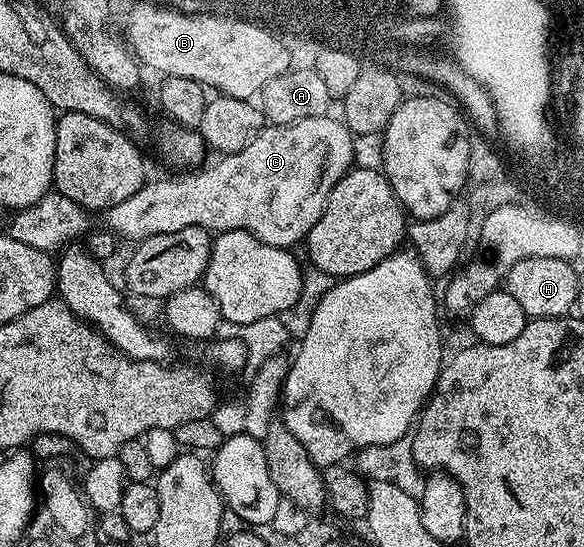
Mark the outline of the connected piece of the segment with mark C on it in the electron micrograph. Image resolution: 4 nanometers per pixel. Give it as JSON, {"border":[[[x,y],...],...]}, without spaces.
{"border":[[[328,115],[318,117],[317,119],[301,119],[292,125],[273,125],[268,124],[260,133],[253,138],[249,143],[249,147],[241,147],[241,151],[229,153],[218,158],[219,162],[216,165],[207,163],[198,171],[183,171],[179,177],[163,177],[160,181],[148,180],[140,189],[133,191],[133,195],[129,195],[129,199],[121,199],[121,203],[117,203],[113,207],[102,210],[103,217],[102,228],[115,234],[116,238],[123,239],[128,237],[131,243],[138,243],[149,239],[153,235],[161,235],[162,233],[172,233],[173,231],[185,231],[185,227],[201,227],[208,231],[214,231],[216,234],[224,233],[225,231],[245,231],[252,233],[257,239],[261,239],[270,245],[276,245],[282,249],[295,247],[295,244],[302,242],[310,229],[321,219],[323,209],[327,206],[329,195],[333,191],[333,187],[337,187],[337,183],[346,173],[353,167],[351,161],[355,157],[356,138],[353,136],[350,129],[343,124],[342,120],[336,119],[334,116]]]}

